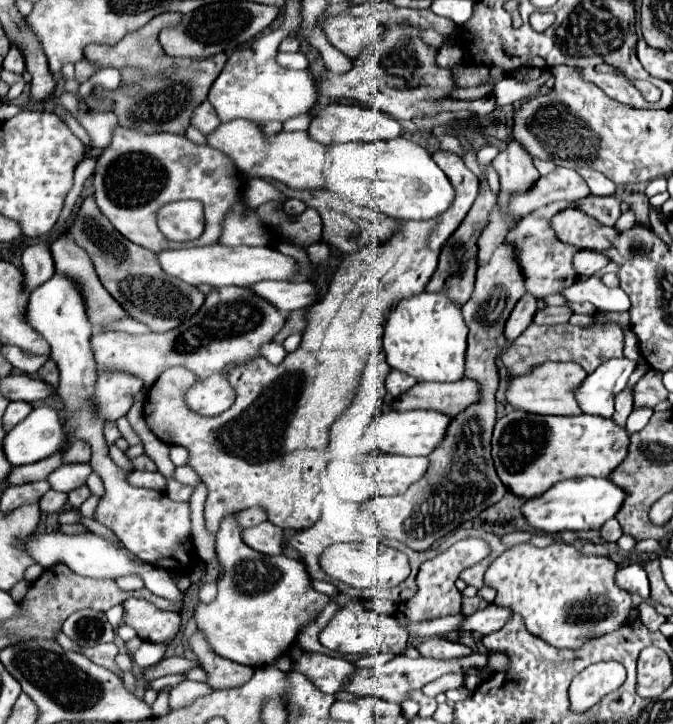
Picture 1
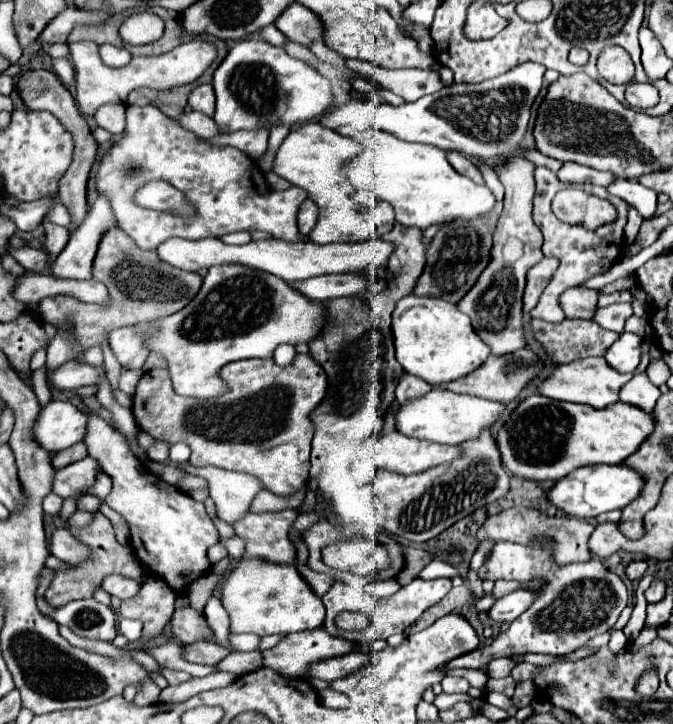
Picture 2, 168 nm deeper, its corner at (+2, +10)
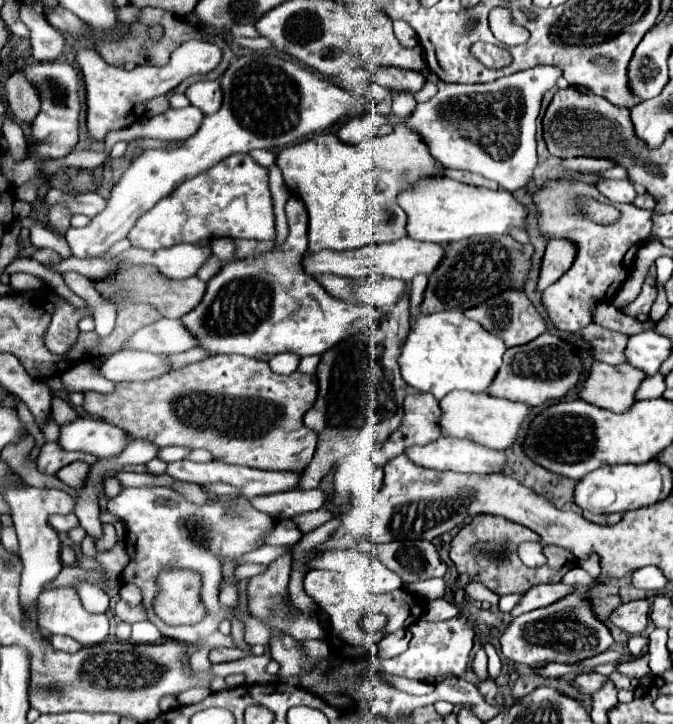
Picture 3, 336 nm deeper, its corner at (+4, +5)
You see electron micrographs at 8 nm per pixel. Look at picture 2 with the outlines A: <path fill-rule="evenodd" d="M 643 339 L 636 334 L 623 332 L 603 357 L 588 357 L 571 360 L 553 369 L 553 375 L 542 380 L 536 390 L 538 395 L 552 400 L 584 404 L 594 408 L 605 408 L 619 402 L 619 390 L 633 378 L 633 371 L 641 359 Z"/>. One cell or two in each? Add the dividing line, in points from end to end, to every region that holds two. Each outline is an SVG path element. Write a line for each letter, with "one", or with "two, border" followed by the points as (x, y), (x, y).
A: two, border (603, 356), (605, 361), (617, 371), (621, 373), (631, 372)

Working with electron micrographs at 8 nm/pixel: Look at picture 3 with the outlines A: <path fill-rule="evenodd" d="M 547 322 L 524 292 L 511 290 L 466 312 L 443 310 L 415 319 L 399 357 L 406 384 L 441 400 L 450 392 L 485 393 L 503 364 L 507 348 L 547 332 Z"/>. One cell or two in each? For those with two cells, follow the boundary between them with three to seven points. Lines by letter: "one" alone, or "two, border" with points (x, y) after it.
A: two, border (465, 312), (468, 317), (476, 320), (487, 330), (496, 334), (507, 347)

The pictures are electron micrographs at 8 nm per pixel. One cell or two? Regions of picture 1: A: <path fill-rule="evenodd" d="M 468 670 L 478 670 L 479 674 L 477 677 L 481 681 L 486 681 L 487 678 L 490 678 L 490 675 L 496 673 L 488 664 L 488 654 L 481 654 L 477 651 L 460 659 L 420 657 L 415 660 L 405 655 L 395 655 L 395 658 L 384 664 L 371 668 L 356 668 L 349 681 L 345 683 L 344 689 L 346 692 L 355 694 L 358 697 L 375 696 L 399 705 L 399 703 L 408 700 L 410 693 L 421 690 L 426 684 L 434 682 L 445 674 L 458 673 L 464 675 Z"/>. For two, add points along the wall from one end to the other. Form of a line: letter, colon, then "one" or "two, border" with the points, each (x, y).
A: one

